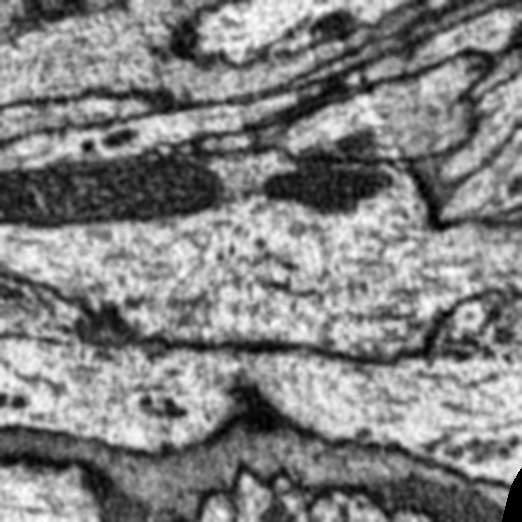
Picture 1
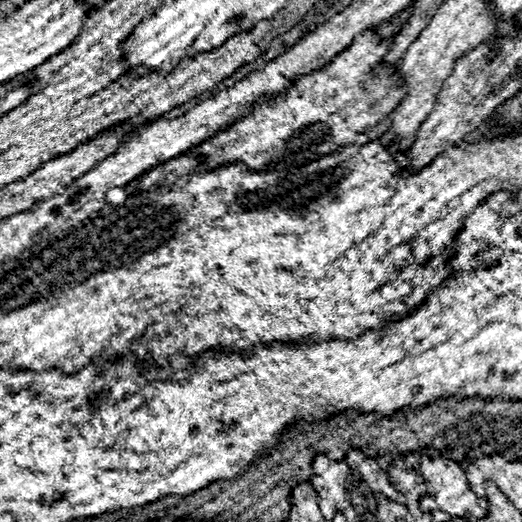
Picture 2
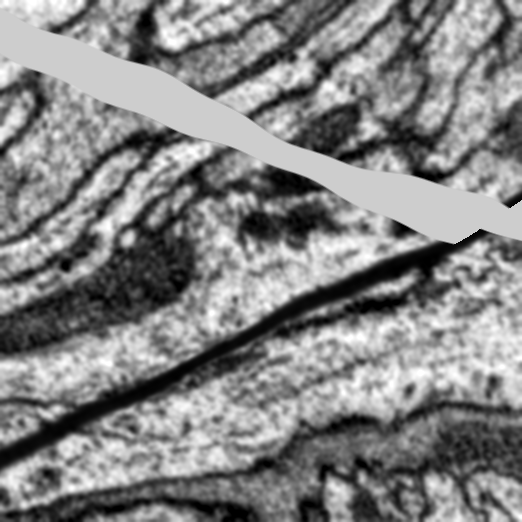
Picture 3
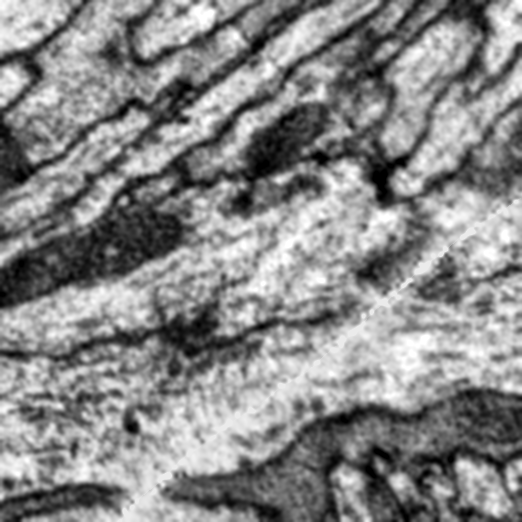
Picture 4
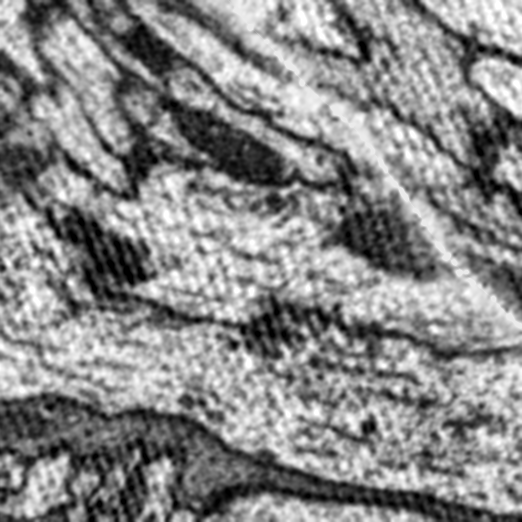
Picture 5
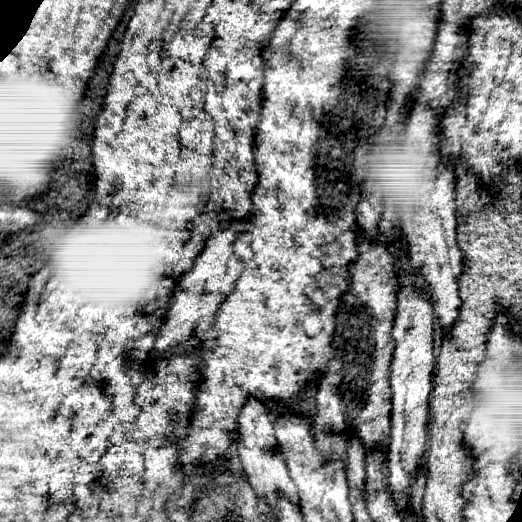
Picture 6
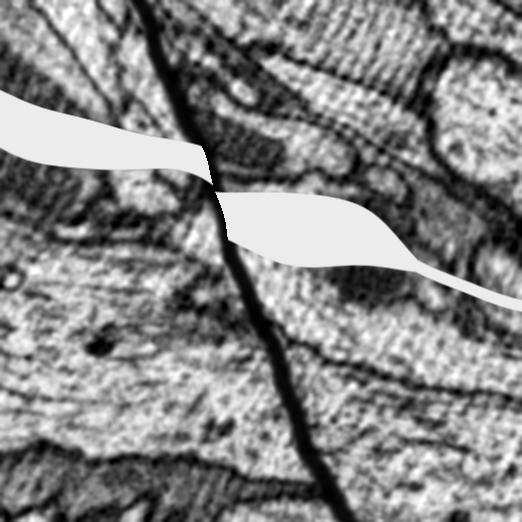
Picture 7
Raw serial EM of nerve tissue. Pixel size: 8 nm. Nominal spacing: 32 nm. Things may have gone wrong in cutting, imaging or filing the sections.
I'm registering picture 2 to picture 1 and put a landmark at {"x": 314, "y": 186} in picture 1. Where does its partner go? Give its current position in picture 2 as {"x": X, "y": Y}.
{"x": 294, "y": 191}

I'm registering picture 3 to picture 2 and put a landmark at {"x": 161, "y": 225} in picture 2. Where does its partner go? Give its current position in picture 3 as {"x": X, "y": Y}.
{"x": 175, "y": 267}

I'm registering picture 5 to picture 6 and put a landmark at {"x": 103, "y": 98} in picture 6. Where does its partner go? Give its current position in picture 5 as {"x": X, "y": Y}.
{"x": 288, "y": 471}

